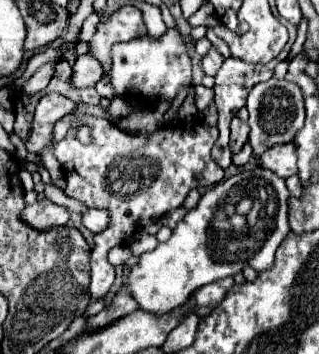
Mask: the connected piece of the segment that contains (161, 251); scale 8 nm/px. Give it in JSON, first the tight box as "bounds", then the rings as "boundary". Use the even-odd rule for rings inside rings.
{"bounds":[126,169,290,315],"boundary":[[[268,169],[242,171],[218,183],[218,187],[210,187],[202,195],[198,207],[188,211],[186,217],[176,225],[170,239],[164,243],[158,243],[154,251],[140,255],[138,263],[130,269],[126,287],[134,297],[134,301],[138,303],[138,309],[154,315],[164,315],[182,307],[190,299],[190,295],[202,285],[236,275],[242,271],[244,265],[250,265],[256,271],[270,269],[274,263],[274,253],[278,245],[290,233],[288,199],[290,199],[290,193],[286,189],[284,179],[280,179]],[[252,189],[258,189],[258,203],[262,205],[262,211],[272,213],[270,215],[272,225],[268,223],[268,239],[256,239],[258,241],[256,249],[242,249],[232,253],[228,251],[228,245],[236,239],[236,233],[230,223],[230,217],[236,213],[236,203],[242,197],[250,195]]]}

